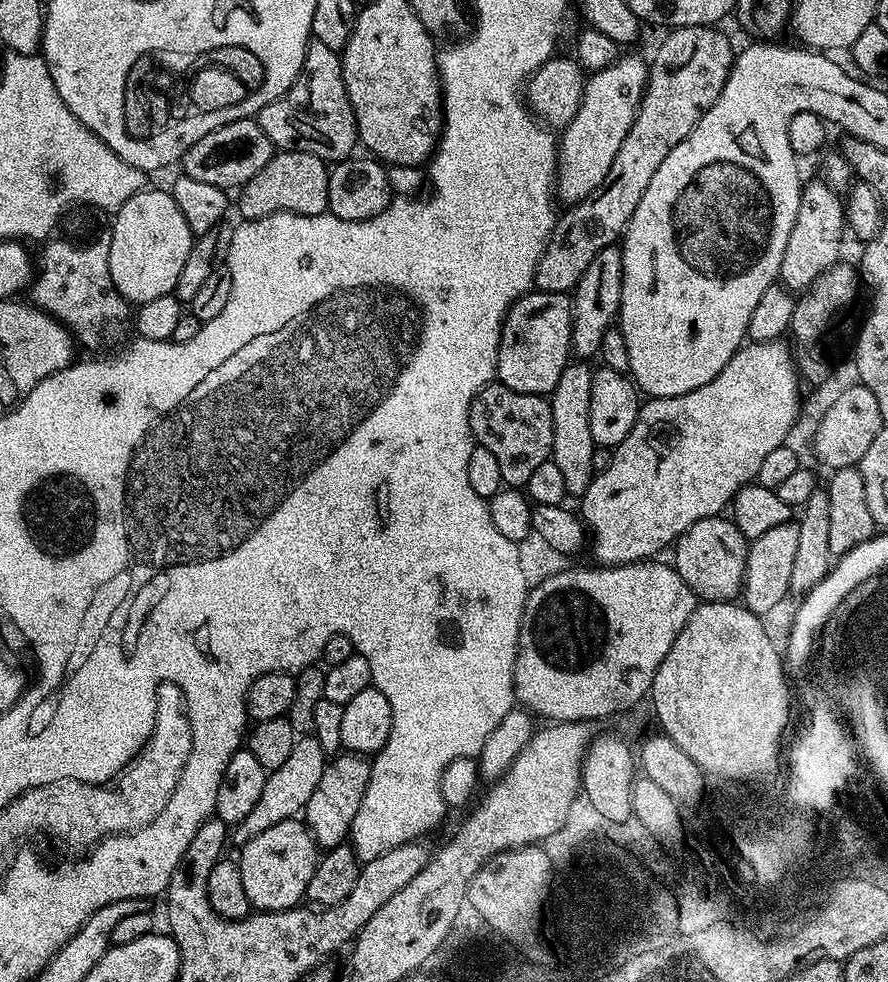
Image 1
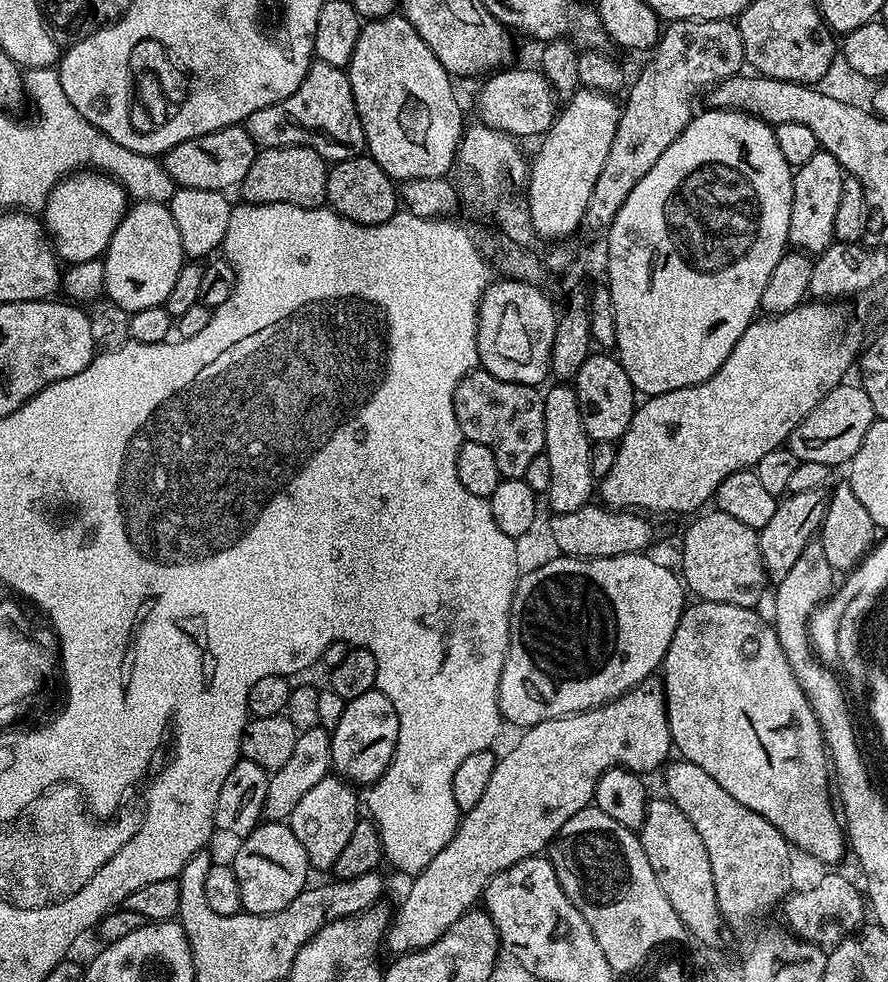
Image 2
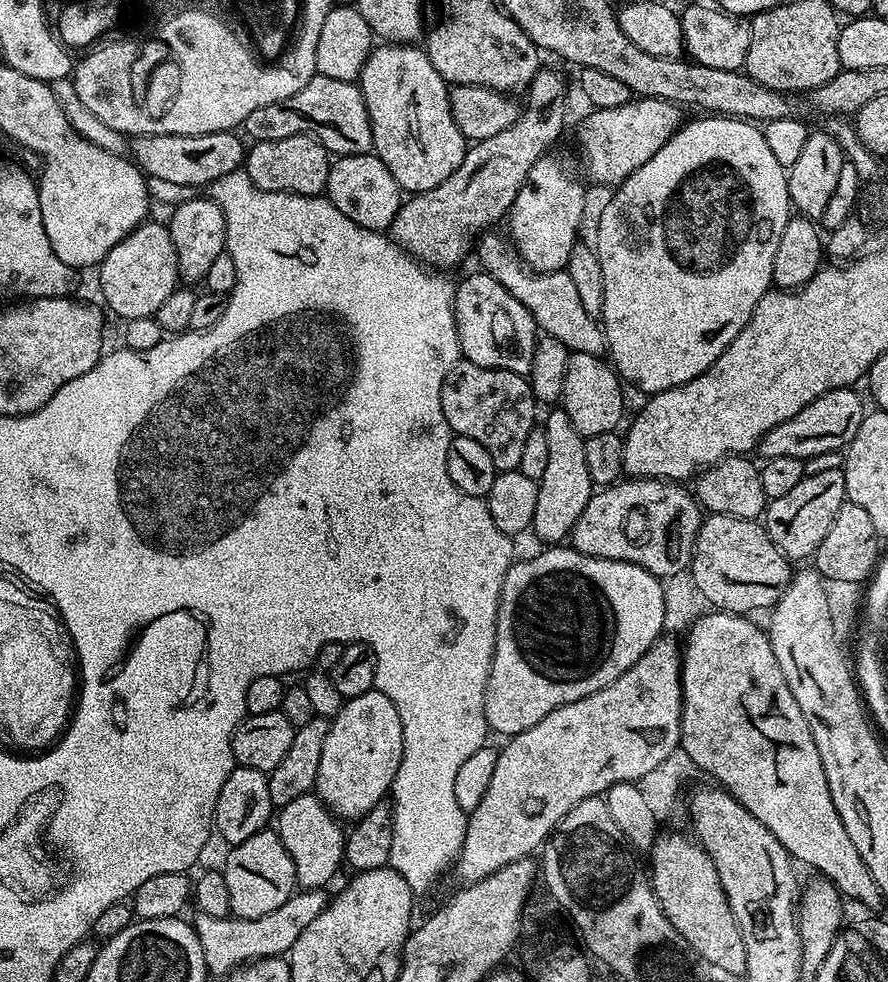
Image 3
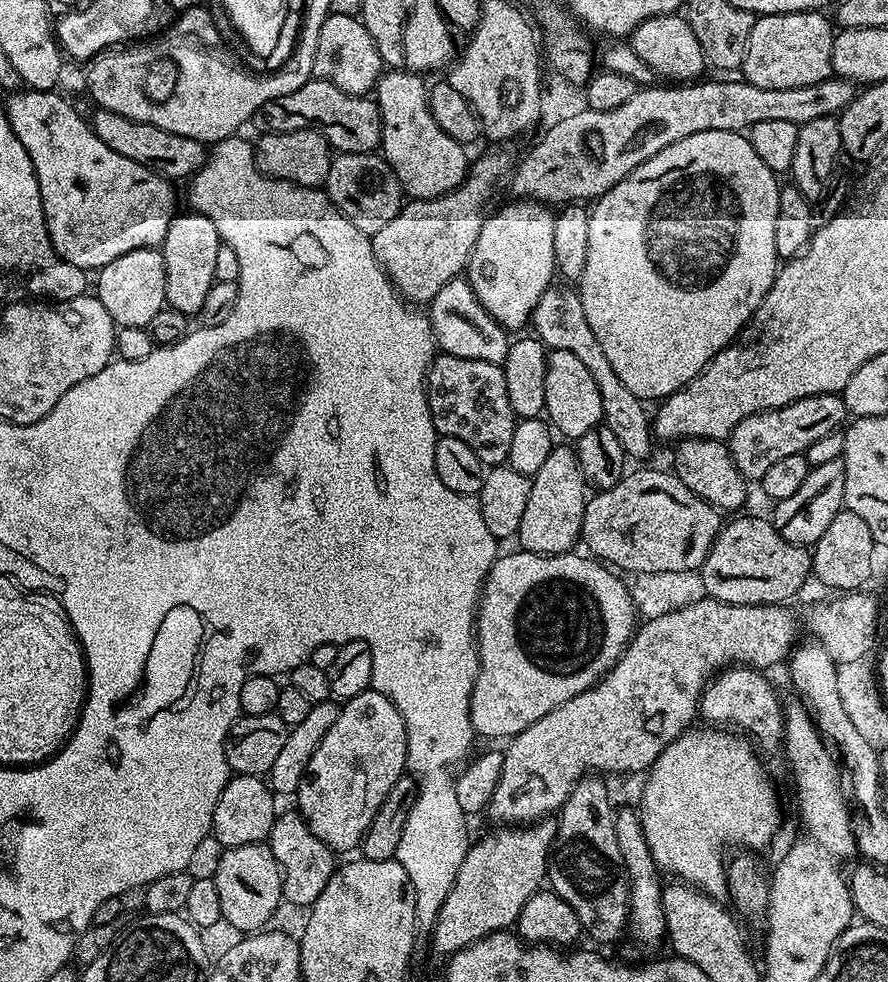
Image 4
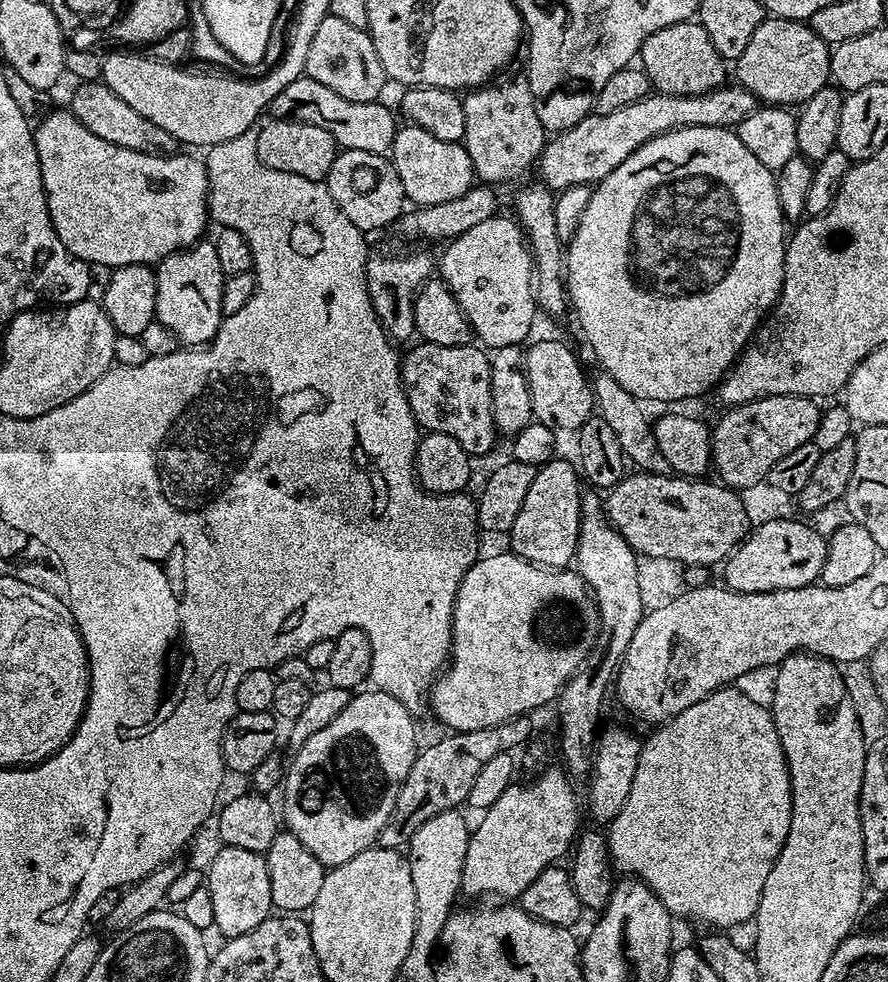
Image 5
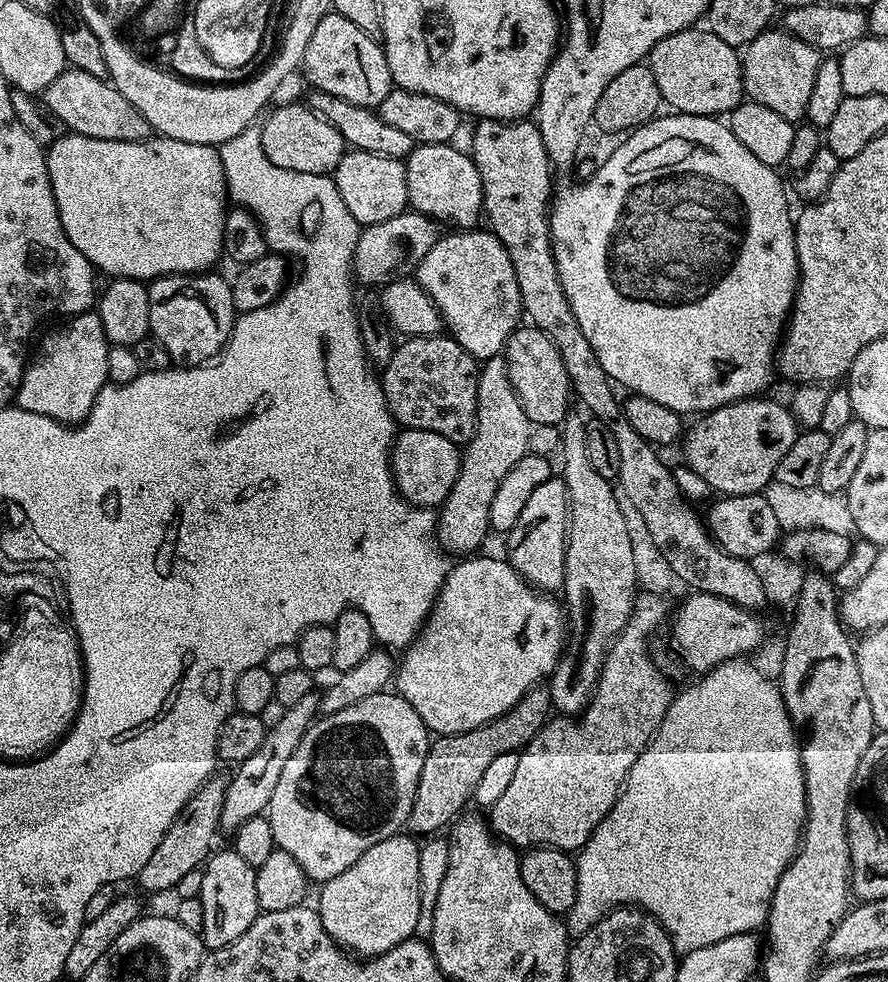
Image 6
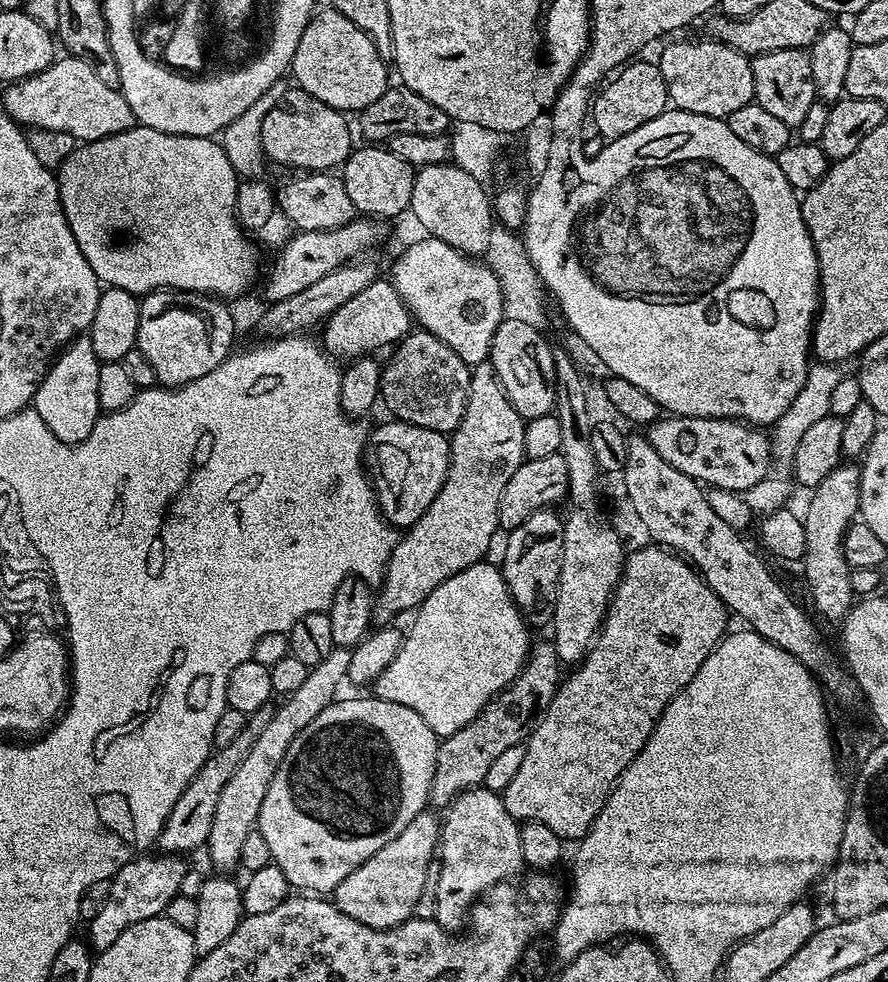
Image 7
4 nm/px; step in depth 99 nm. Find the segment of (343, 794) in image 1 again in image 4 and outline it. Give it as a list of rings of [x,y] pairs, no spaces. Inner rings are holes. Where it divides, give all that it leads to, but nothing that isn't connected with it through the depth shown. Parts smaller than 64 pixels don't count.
[[[281,811],[277,815],[266,843],[280,867],[283,899],[287,903],[289,900],[290,903],[297,904],[301,910],[304,910],[316,901],[322,890],[326,890],[326,882],[330,882],[333,872],[336,871],[338,860],[332,849],[326,846],[326,842],[322,842],[322,838],[312,833],[299,811],[291,811]]]

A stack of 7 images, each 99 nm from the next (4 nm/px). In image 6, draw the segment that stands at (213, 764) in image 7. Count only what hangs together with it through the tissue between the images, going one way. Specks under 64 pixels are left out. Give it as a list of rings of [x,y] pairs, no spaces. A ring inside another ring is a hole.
[[[213,774],[197,792],[192,795],[190,802],[174,818],[170,830],[158,842],[158,850],[150,854],[146,866],[142,866],[138,877],[138,883],[148,892],[168,892],[175,884],[180,884],[196,867],[207,861],[213,851],[212,843],[216,840],[216,834],[221,831],[219,815],[222,814],[223,799],[226,798],[226,790],[229,782],[227,775]]]

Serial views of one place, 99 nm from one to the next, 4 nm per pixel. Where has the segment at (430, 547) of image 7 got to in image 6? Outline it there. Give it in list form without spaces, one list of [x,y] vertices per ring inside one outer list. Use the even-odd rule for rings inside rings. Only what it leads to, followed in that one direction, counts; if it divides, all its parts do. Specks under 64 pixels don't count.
[[[503,355],[492,356],[489,360],[480,364],[480,377],[478,382],[478,410],[476,411],[476,429],[467,442],[460,458],[460,473],[450,490],[450,494],[444,499],[438,512],[436,522],[436,539],[445,553],[456,555],[456,558],[464,558],[469,554],[481,551],[480,543],[490,536],[490,502],[494,502],[494,494],[498,490],[498,482],[510,474],[512,467],[523,456],[529,455],[528,443],[530,442],[532,423],[526,418],[526,410],[522,410],[522,402],[518,402],[518,394],[510,382],[508,367]]]

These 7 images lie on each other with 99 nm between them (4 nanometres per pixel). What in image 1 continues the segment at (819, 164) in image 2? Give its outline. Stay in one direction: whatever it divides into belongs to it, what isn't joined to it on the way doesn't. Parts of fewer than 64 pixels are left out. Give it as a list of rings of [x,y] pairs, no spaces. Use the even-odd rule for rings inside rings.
[[[817,178],[803,185],[798,202],[798,218],[794,218],[794,230],[786,242],[786,254],[782,254],[779,283],[793,294],[807,293],[808,288],[830,266],[841,259],[840,247],[846,237],[844,204],[836,198],[837,189],[831,188],[827,180]]]

